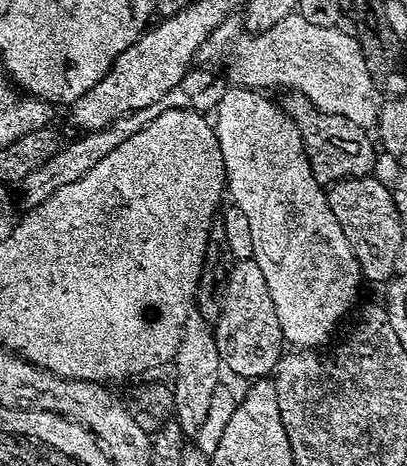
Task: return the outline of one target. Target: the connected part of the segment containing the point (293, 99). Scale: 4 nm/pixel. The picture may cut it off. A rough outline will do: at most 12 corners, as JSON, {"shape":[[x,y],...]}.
{"shape":[[294,92],[281,109],[298,128],[320,186],[374,171],[364,127]]}

